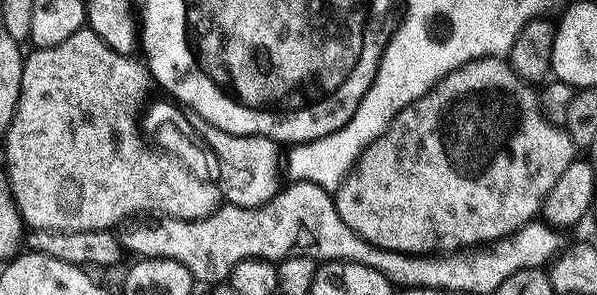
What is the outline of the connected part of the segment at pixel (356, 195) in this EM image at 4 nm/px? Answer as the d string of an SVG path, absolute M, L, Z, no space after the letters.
M501 57L477 58L474 62L464 64L441 78L428 93L417 98L412 105L405 106L390 121L388 129L361 154L345 180L338 185L333 199L340 212L340 220L344 220L344 223L366 242L405 254L436 254L453 252L461 248L476 248L487 242L495 242L497 238L508 236L519 226L535 221L543 200L552 190L552 184L556 184L556 180L560 180L560 176L564 176L566 169L575 162L576 147L563 127L551 126L543 118L539 95L535 91L533 94L530 90L533 89L514 73L509 61Z

